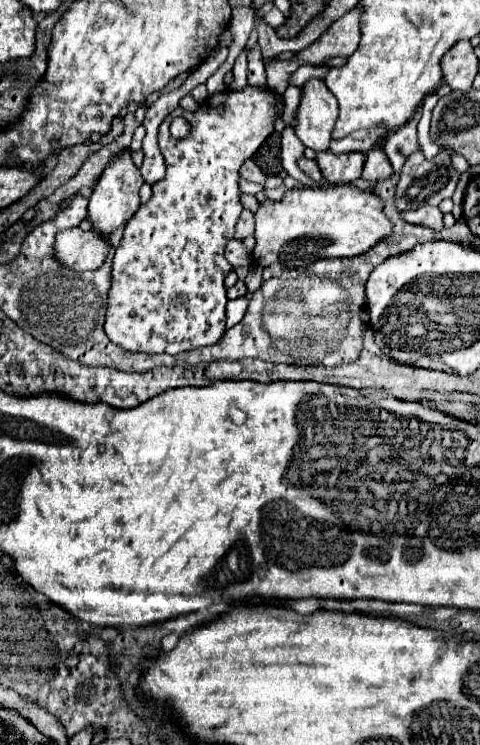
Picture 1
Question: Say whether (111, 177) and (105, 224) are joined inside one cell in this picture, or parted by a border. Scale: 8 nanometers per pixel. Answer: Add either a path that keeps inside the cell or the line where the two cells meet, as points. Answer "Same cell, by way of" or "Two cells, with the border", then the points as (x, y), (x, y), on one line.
Same cell, by way of (115, 207)

